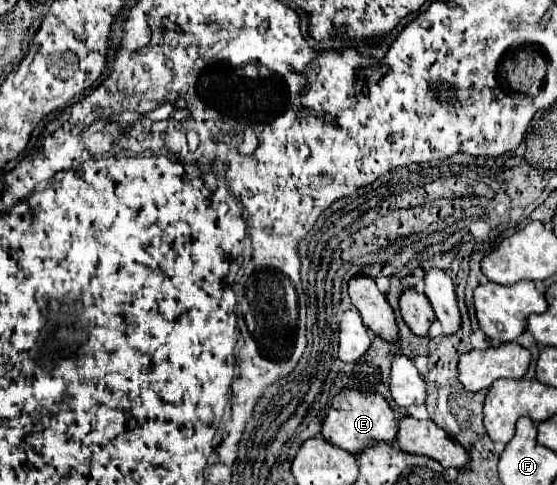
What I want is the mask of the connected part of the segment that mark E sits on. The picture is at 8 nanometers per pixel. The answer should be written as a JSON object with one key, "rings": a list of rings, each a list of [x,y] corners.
{"rings":[[[342,391],[334,397],[332,407],[326,411],[326,419],[322,425],[322,437],[328,439],[332,445],[340,445],[348,453],[356,455],[362,449],[372,447],[376,443],[392,445],[398,433],[398,419],[390,409],[388,401],[378,393],[362,393],[362,391]]]}

